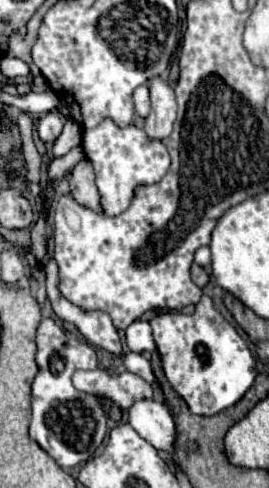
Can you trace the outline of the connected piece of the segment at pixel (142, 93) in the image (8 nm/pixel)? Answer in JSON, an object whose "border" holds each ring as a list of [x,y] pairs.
{"border":[[[140,85],[134,91],[134,105],[136,105],[136,113],[140,117],[146,117],[146,113],[150,113],[150,97],[148,97],[148,85]]]}

